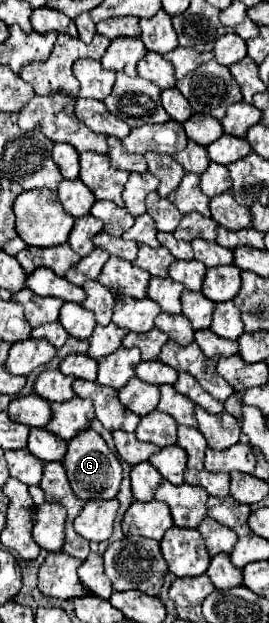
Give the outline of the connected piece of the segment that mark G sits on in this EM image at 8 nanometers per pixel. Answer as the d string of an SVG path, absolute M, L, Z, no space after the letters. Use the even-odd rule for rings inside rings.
M88 429L86 433L76 435L70 443L68 443L68 453L62 461L70 487L76 493L76 497L84 499L84 501L92 501L92 499L114 499L118 489L120 489L120 481L122 481L122 467L120 461L116 459L116 455L108 449L106 441L92 429Z

